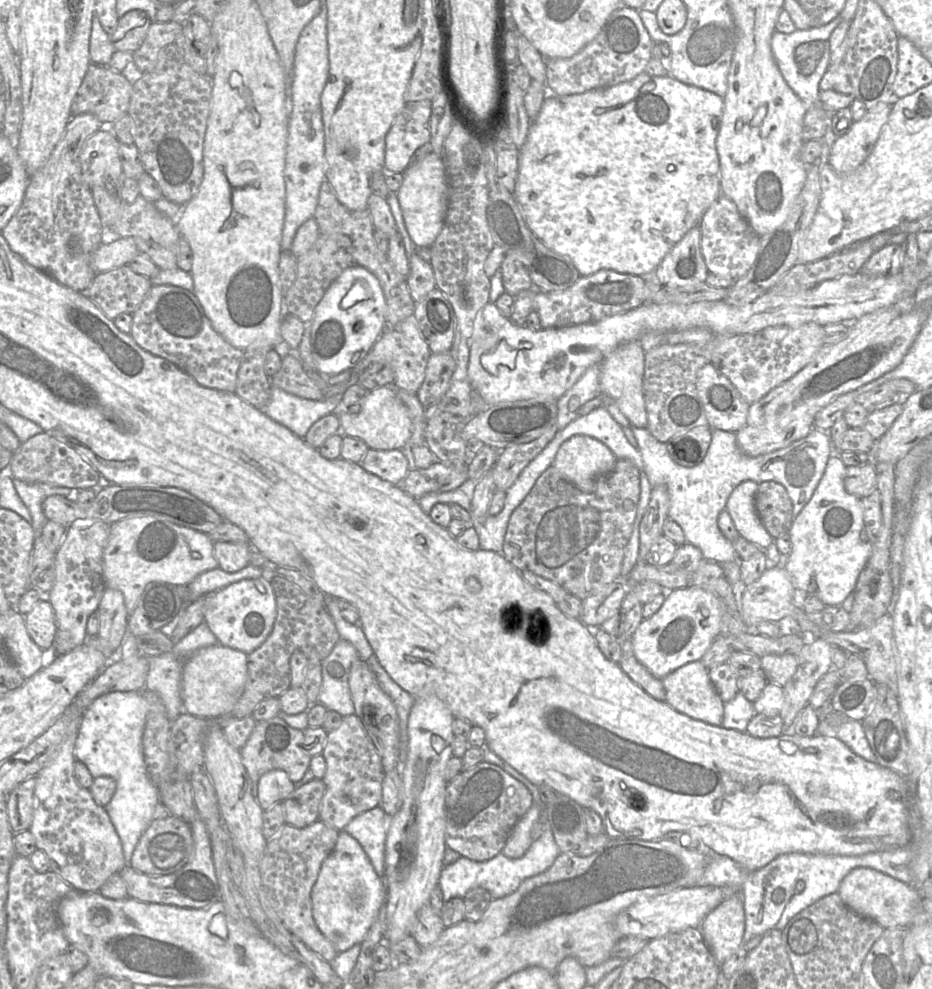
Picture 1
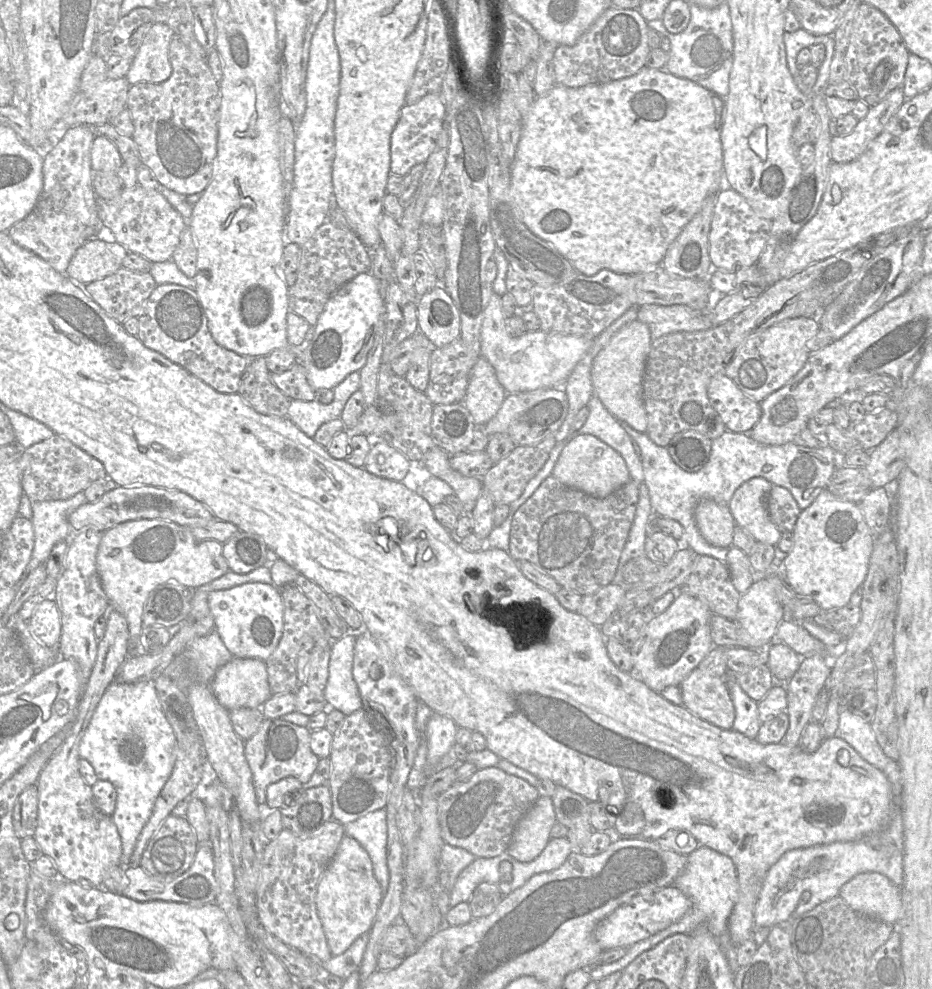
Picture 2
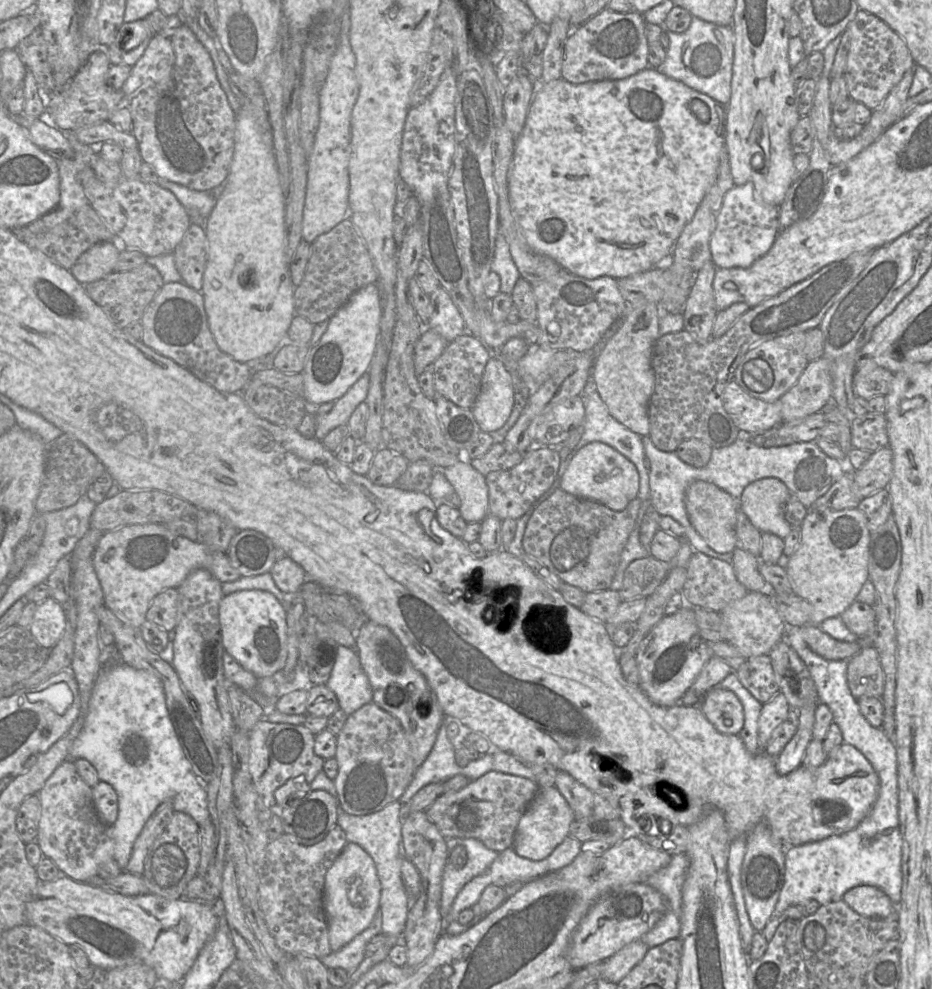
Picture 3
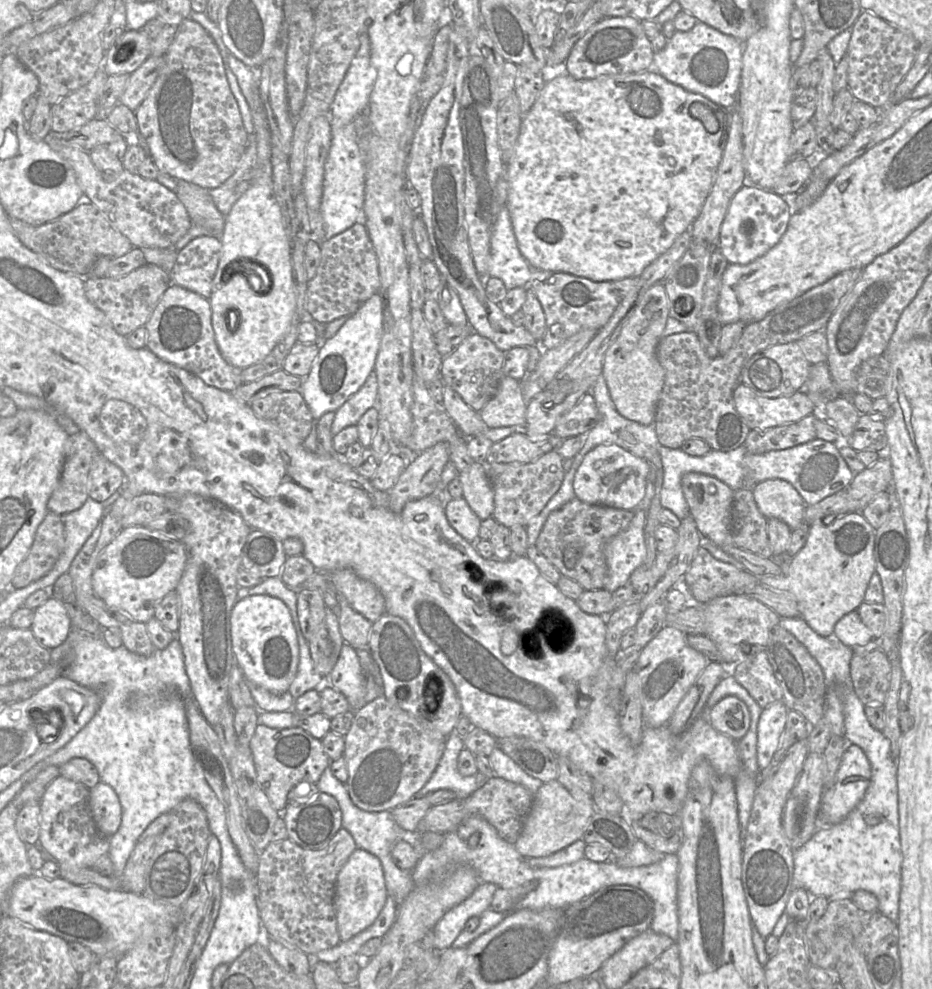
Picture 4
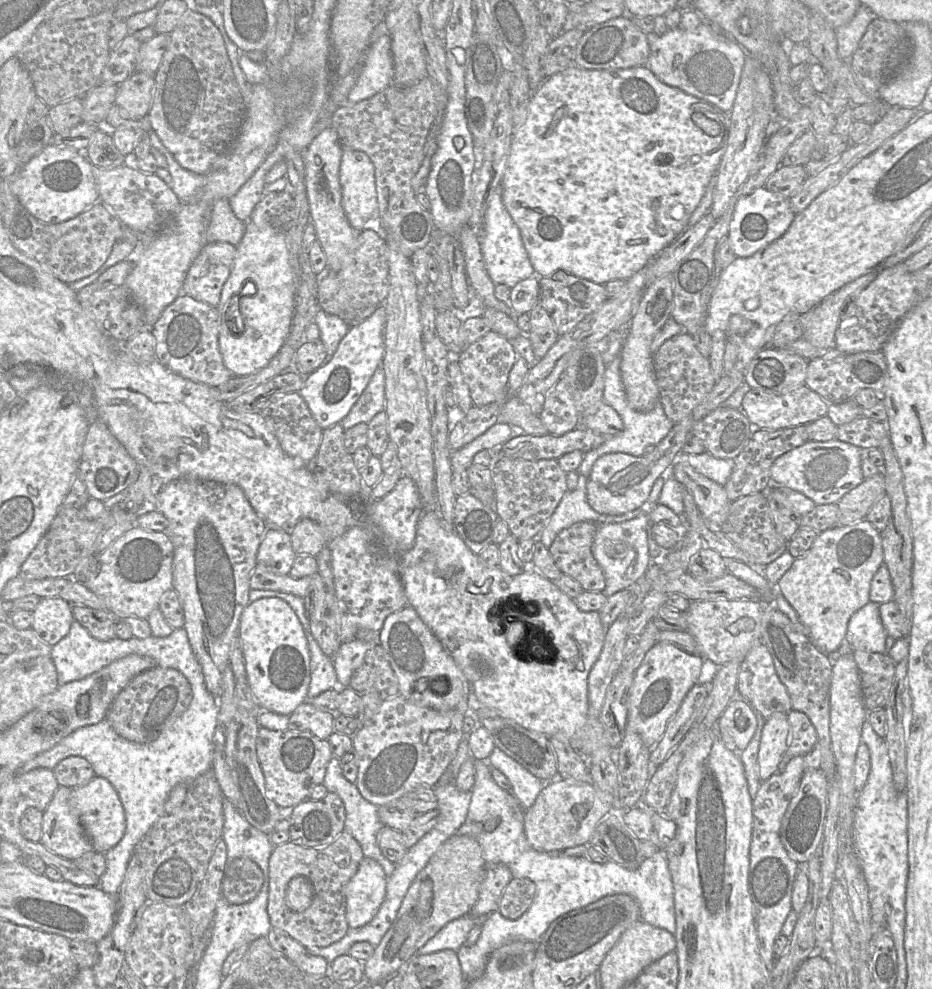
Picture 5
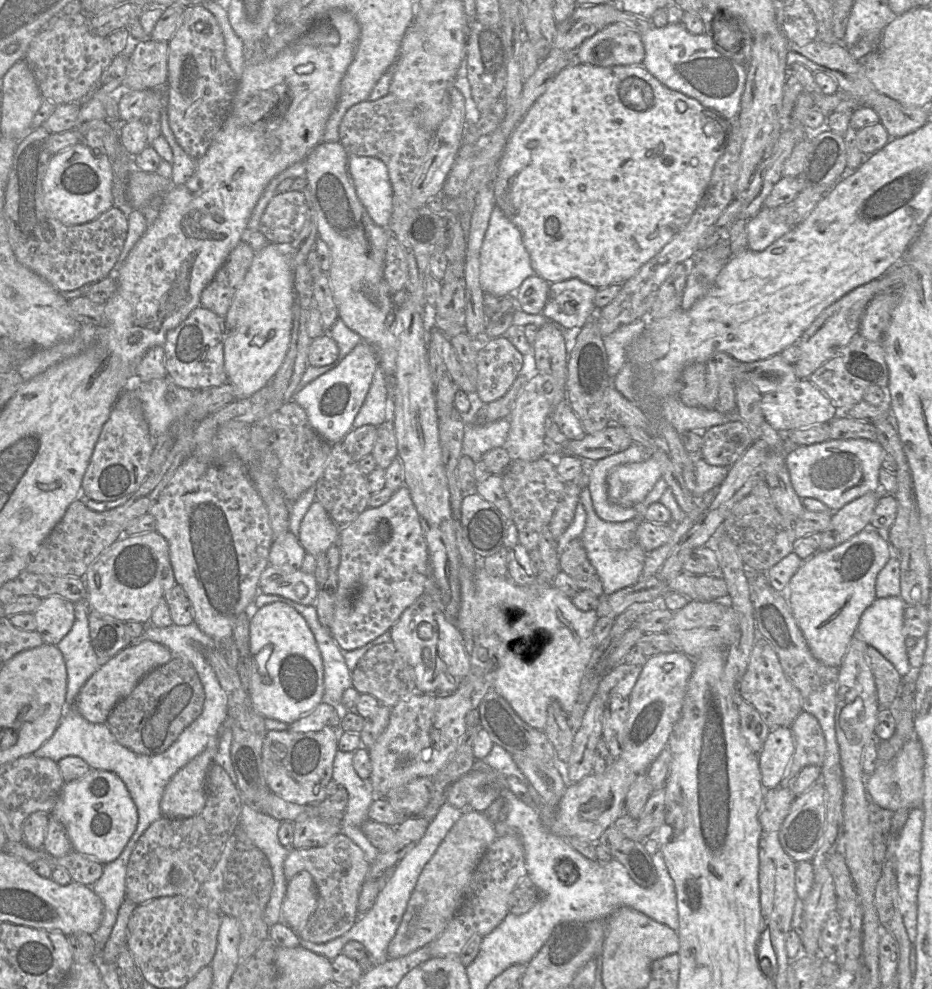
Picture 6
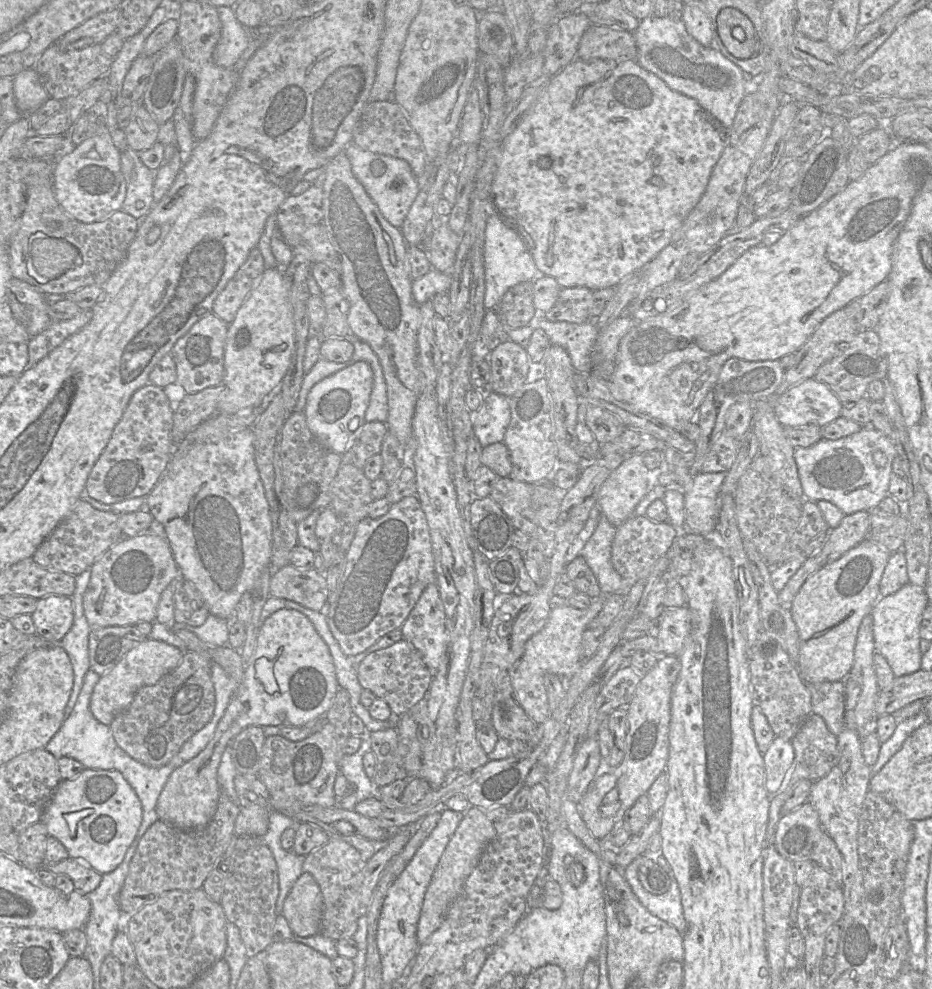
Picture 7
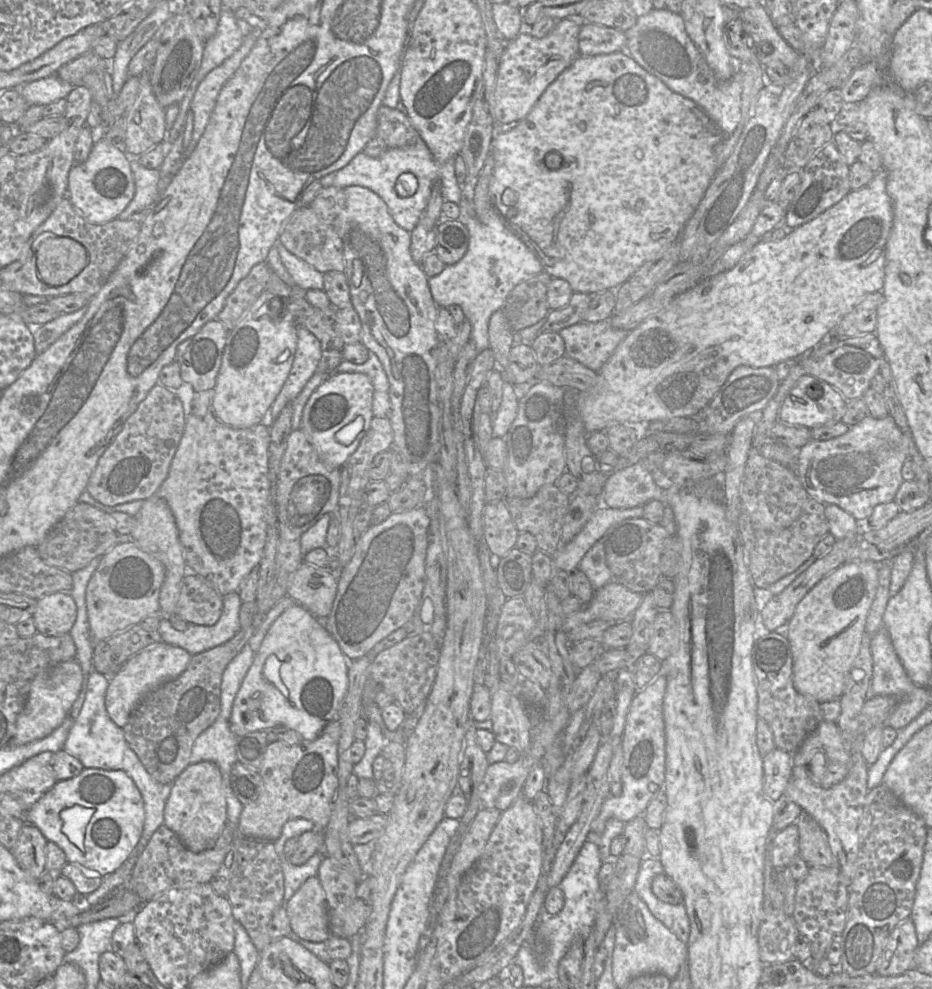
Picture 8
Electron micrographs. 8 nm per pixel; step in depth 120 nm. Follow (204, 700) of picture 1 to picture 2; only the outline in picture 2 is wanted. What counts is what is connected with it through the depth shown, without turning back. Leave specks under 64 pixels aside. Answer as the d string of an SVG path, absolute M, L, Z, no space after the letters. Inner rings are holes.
M233 657L217 669L208 685L228 711L261 708L272 696L265 661L257 658Z

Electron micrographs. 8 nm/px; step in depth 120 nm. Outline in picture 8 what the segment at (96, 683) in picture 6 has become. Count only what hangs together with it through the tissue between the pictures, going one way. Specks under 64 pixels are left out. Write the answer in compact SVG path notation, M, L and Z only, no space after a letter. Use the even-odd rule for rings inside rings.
M161 642L143 649L127 660L110 678L105 695L105 707L111 720L125 726L130 714L141 699L151 690L178 677L188 666L192 655L185 649Z

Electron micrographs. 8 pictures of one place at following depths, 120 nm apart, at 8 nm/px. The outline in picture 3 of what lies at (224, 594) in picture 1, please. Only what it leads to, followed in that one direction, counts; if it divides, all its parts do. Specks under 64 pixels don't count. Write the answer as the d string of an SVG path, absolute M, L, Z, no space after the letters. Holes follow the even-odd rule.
M240 590L224 595L219 604L224 649L257 678L272 677L287 659L287 618L283 604L268 591Z

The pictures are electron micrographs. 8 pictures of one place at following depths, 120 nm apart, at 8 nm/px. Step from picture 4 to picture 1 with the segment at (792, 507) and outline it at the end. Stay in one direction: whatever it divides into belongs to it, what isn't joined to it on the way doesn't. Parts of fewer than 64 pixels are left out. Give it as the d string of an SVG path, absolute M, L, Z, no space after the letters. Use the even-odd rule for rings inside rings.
M746 480L735 487L726 503L726 510L741 537L765 550L774 538L764 527L755 507L759 484Z

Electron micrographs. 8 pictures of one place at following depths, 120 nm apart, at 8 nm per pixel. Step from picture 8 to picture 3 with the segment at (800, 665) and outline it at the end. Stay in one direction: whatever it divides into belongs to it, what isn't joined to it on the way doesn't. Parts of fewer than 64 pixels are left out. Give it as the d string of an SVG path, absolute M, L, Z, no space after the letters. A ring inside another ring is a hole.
M858 508L831 510L809 509L800 527L800 541L785 568L793 594L812 605L810 624L819 626L824 620L840 616L854 601L863 584L869 580L870 531ZM739 548L732 552L733 569L738 581L747 589L748 592L762 592L771 595L766 581L759 571L760 560L753 554Z

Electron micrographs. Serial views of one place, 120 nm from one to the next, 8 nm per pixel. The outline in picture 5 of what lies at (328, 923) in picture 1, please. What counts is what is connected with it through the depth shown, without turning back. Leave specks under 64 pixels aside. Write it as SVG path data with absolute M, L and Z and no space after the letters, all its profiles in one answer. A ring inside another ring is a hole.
M364 856L357 872L345 886L346 920L349 928L362 927L375 917L386 895L386 880L381 865Z

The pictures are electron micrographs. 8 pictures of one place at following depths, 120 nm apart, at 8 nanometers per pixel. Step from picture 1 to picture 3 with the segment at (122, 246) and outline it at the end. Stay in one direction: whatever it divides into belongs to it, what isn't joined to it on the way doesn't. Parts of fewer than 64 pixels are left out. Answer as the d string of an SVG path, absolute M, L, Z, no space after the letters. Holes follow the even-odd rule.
M112 242L96 243L77 259L70 272L83 285L95 282L114 272L119 254Z

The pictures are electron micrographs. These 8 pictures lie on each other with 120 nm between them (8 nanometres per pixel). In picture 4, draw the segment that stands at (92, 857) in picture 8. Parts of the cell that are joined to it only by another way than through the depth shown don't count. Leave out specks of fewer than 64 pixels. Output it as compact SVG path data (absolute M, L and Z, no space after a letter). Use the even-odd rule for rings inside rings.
M100 781L90 789L89 806L100 832L107 837L114 835L122 820L122 808L116 791Z

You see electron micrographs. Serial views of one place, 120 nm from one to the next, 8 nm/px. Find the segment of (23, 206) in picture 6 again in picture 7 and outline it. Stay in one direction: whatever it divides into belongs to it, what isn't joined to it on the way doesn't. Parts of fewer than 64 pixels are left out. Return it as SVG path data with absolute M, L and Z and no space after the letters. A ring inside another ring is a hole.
M34 173L26 178L25 208L19 220L18 227L8 243L9 265L12 274L17 279L34 286L44 295L67 295L86 286L102 287L124 259L129 245L135 237L139 224L140 220L135 219L123 211L117 211L100 222L82 223L69 215L55 198L52 186L52 174L50 174L49 177L38 177L37 173ZM46 237L63 239L75 246L79 251L82 263L79 266L73 266L55 279L49 280L48 278L39 275L33 266L30 251L35 240Z

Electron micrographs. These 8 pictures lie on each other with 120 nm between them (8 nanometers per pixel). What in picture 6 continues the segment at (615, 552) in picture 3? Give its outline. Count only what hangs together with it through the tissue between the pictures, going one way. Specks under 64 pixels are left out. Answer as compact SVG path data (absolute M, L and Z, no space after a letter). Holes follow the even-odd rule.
M581 537L568 543L559 555L560 569L574 579L581 591L603 597L602 582L590 563Z

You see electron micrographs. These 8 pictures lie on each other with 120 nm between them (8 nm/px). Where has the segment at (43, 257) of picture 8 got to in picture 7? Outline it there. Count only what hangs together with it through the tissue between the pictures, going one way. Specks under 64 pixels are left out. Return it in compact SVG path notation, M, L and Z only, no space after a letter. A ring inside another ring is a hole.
M46 237L35 240L30 253L37 273L49 280L82 263L77 248L63 239Z

